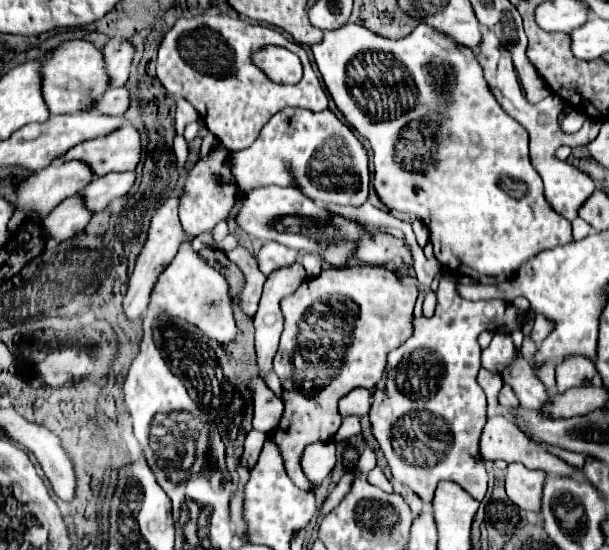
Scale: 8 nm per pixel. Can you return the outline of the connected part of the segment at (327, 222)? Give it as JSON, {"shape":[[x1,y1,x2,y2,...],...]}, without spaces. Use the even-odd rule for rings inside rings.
{"shape":[[269,185,247,193,237,215,239,227,263,241,277,241,285,247,297,249,299,253,317,253,329,265,343,267,355,257,357,245,363,237,375,237,377,233,393,235,391,227,373,227,353,219,333,215,327,207,321,207,313,199,305,197,299,189,285,189,279,185]]}

